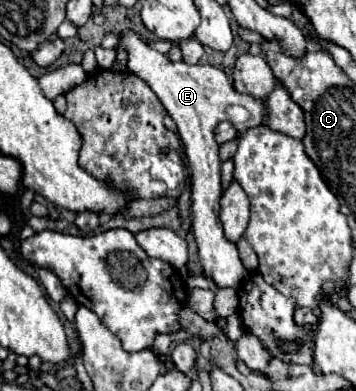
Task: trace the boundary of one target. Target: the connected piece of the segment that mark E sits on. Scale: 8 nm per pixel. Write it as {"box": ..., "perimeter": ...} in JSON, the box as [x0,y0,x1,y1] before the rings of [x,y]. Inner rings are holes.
{"box":[117,30,265,288],"perimeter":[[[123,30],[119,34],[117,50],[127,52],[127,68],[129,72],[143,78],[151,90],[159,96],[169,116],[175,120],[179,128],[179,136],[191,166],[191,228],[199,246],[199,260],[203,272],[215,280],[219,286],[239,288],[249,276],[245,266],[241,264],[239,252],[233,242],[225,240],[223,226],[219,220],[219,198],[221,198],[221,160],[217,156],[217,142],[213,138],[213,130],[219,122],[231,122],[237,131],[245,133],[253,126],[259,126],[265,118],[265,104],[255,100],[253,96],[245,96],[233,90],[233,84],[225,76],[223,70],[215,66],[203,64],[185,64],[183,60],[173,62],[165,52],[151,48],[135,30]],[[227,108],[235,108],[233,116]]]}

